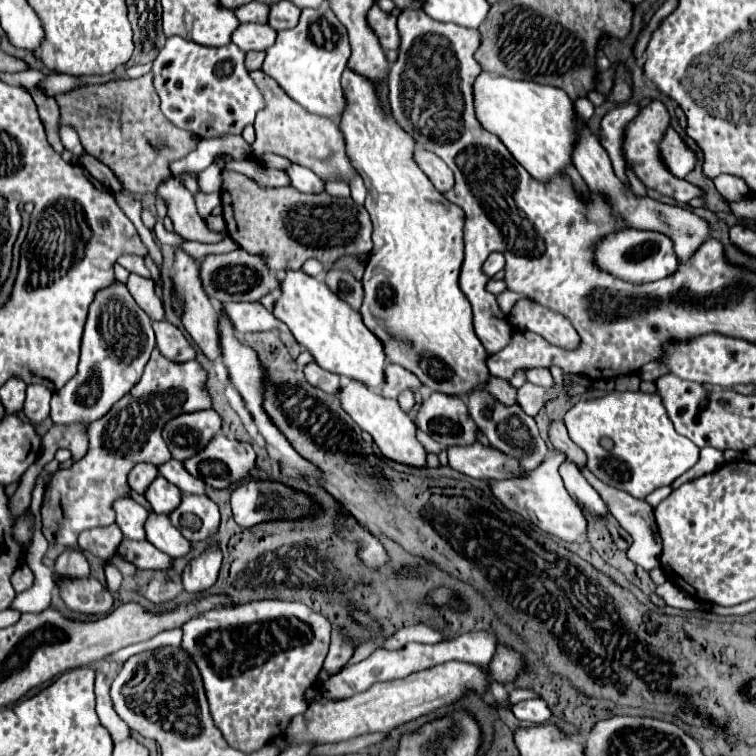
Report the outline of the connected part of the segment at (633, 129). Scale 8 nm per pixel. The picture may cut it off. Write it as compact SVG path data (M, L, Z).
M654 100L648 106L644 106L642 112L640 112L640 118L632 120L628 130L626 130L626 138L624 138L626 162L634 164L634 170L638 174L638 178L648 188L654 188L654 190L658 190L662 194L668 194L668 196L676 198L676 202L680 202L680 204L688 204L694 198L702 198L704 190L700 186L694 186L694 184L674 176L668 170L668 166L664 164L664 160L660 158L660 142L662 142L662 136L664 136L664 132L668 128L670 128L670 112L668 112L668 108L660 100Z

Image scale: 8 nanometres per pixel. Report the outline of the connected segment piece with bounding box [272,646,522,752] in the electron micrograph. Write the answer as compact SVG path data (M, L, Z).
M498 646L496 658L492 660L492 666L490 666L492 670L490 676L486 676L478 666L452 660L448 664L438 664L434 668L410 674L408 678L400 678L392 682L378 682L376 686L370 686L364 694L356 694L348 700L340 700L340 702L320 700L320 702L310 704L308 710L304 714L294 716L288 728L280 736L272 738L272 742L278 748L278 752L284 752L288 746L334 744L334 742L344 742L344 740L370 734L370 732L390 732L392 728L400 724L406 724L440 706L448 706L456 702L470 688L478 690L480 694L486 692L488 690L486 682L490 678L508 684L516 678L520 668L522 668L522 656L510 648Z

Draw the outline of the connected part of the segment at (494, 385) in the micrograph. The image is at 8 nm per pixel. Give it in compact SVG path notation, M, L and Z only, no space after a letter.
M490 376L488 382L484 382L484 388L488 392L492 392L504 404L516 402L516 388L510 384L510 380L504 380L504 378L498 378L498 376Z

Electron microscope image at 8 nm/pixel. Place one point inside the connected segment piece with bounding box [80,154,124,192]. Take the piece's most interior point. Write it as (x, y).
(98, 169)

